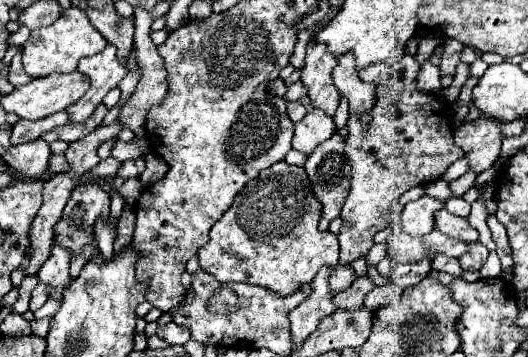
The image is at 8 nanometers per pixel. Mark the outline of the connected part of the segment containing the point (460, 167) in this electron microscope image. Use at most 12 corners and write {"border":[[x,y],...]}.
{"border":[[458,160],[442,178],[446,182],[468,170],[468,160]]}

